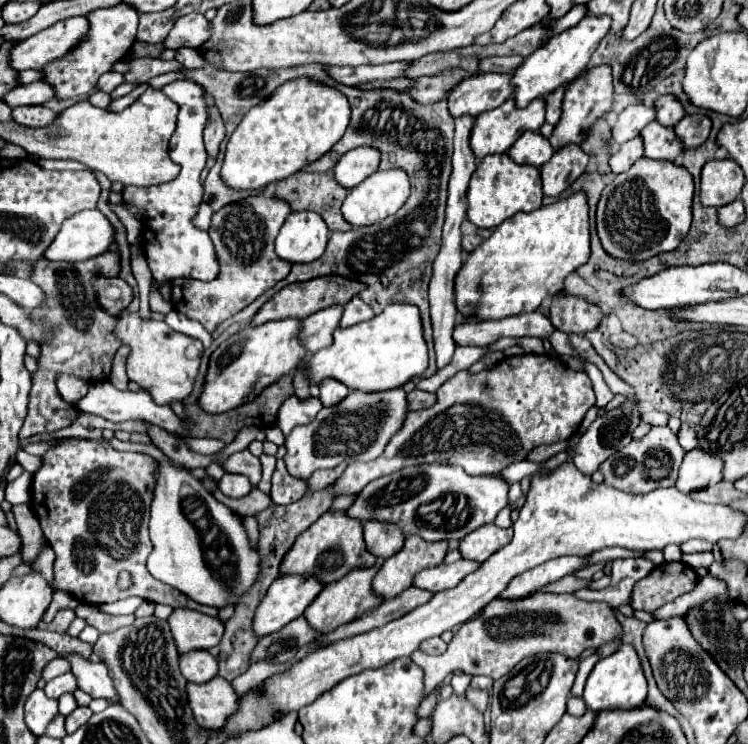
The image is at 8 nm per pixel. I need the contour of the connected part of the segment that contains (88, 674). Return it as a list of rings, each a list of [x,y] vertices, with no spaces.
[[[66,654],[62,658],[70,662],[70,672],[76,676],[78,688],[88,692],[92,698],[108,698],[112,702],[118,702],[116,692],[112,690],[112,678],[108,676],[108,668],[102,662],[94,664],[82,654]]]

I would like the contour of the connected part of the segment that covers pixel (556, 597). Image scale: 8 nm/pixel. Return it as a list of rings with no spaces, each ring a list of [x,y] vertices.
[[[536,592],[520,600],[492,600],[476,618],[464,622],[454,634],[448,650],[440,656],[424,656],[418,650],[412,660],[424,670],[424,697],[443,680],[460,670],[464,674],[484,674],[494,680],[508,674],[522,658],[534,654],[558,652],[568,658],[578,658],[588,648],[620,640],[622,624],[616,620],[606,602],[586,602],[572,594]]]

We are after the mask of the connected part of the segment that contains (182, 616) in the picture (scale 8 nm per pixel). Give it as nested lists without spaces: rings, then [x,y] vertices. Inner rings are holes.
[[[176,608],[168,618],[168,624],[180,654],[190,650],[210,650],[224,634],[224,624],[218,616],[208,616],[190,608]]]

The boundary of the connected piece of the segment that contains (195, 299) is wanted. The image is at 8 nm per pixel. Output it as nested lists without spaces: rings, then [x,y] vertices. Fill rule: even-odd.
[[[264,194],[248,196],[244,200],[226,204],[224,208],[214,212],[208,234],[218,256],[220,274],[210,282],[176,280],[172,288],[174,310],[192,320],[198,320],[208,332],[214,332],[220,322],[240,312],[244,306],[248,306],[248,302],[256,300],[276,282],[284,280],[292,264],[278,258],[278,254],[274,252],[274,240],[288,214],[288,202]]]

